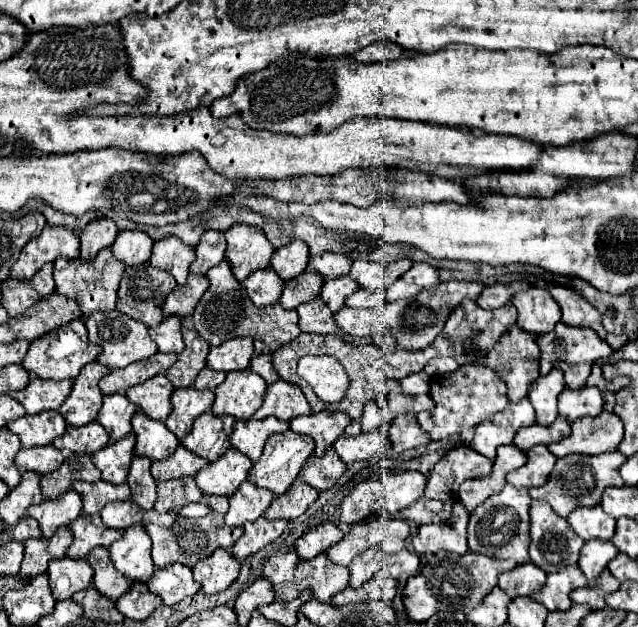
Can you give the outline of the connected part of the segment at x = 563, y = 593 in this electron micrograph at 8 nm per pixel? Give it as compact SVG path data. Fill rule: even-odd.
M569 565L563 571L549 573L545 587L539 593L533 593L531 597L543 603L549 611L567 611L571 607L569 593L583 585L587 585L587 579L583 577L581 569L577 565Z

